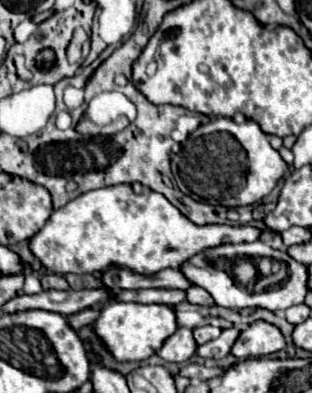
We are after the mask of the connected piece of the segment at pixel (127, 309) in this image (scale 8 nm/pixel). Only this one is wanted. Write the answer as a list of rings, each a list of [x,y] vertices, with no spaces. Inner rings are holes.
[[[107,303],[93,323],[95,335],[103,341],[105,349],[121,363],[145,361],[157,353],[167,337],[177,329],[175,313],[167,305],[141,305],[141,303]]]

